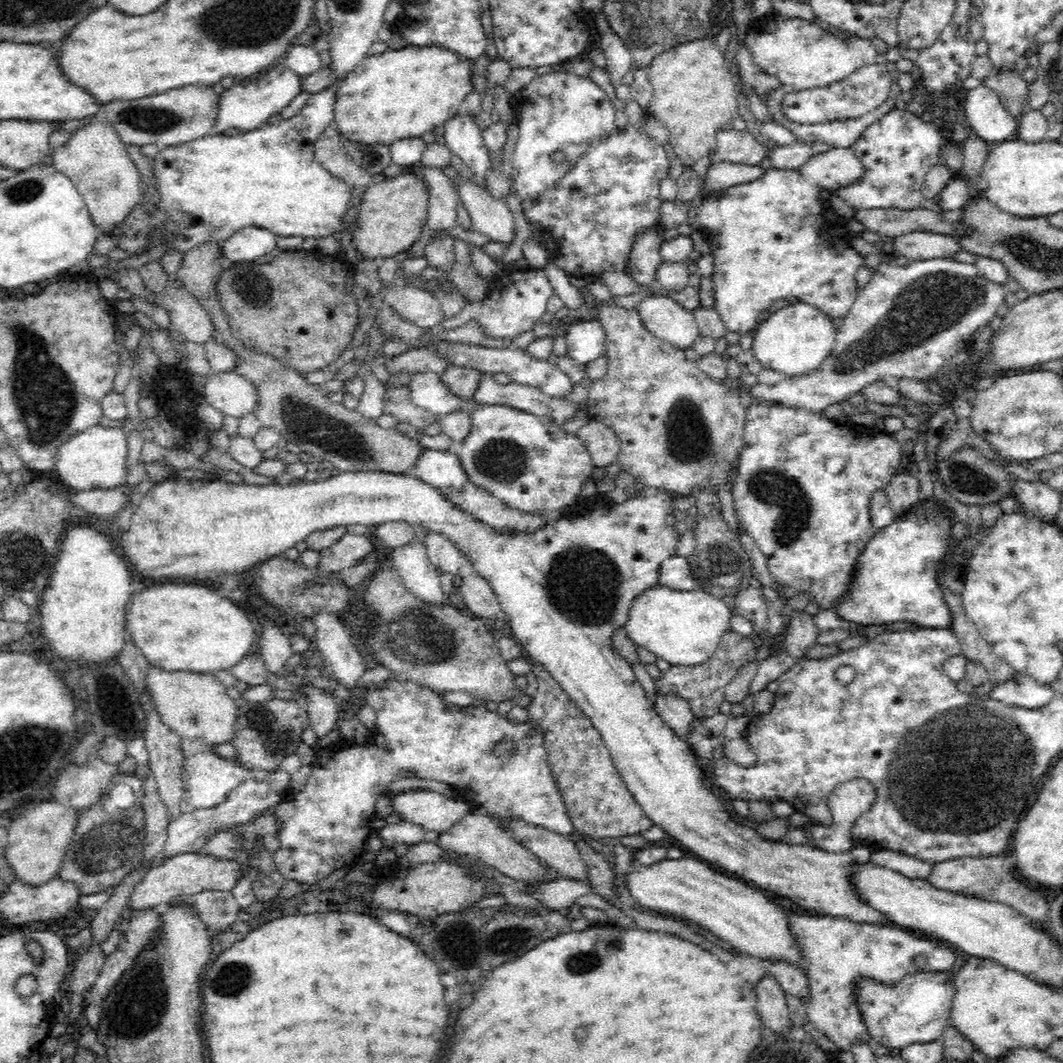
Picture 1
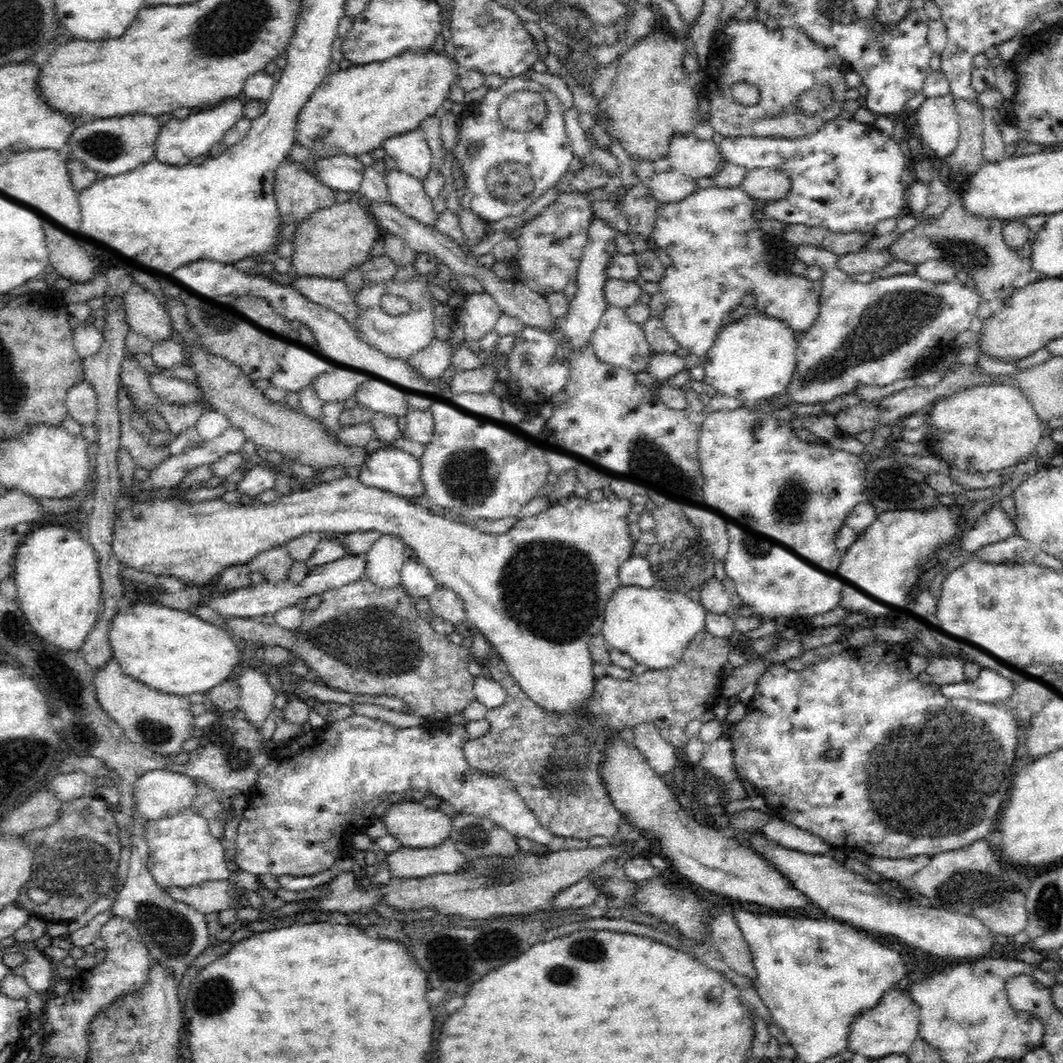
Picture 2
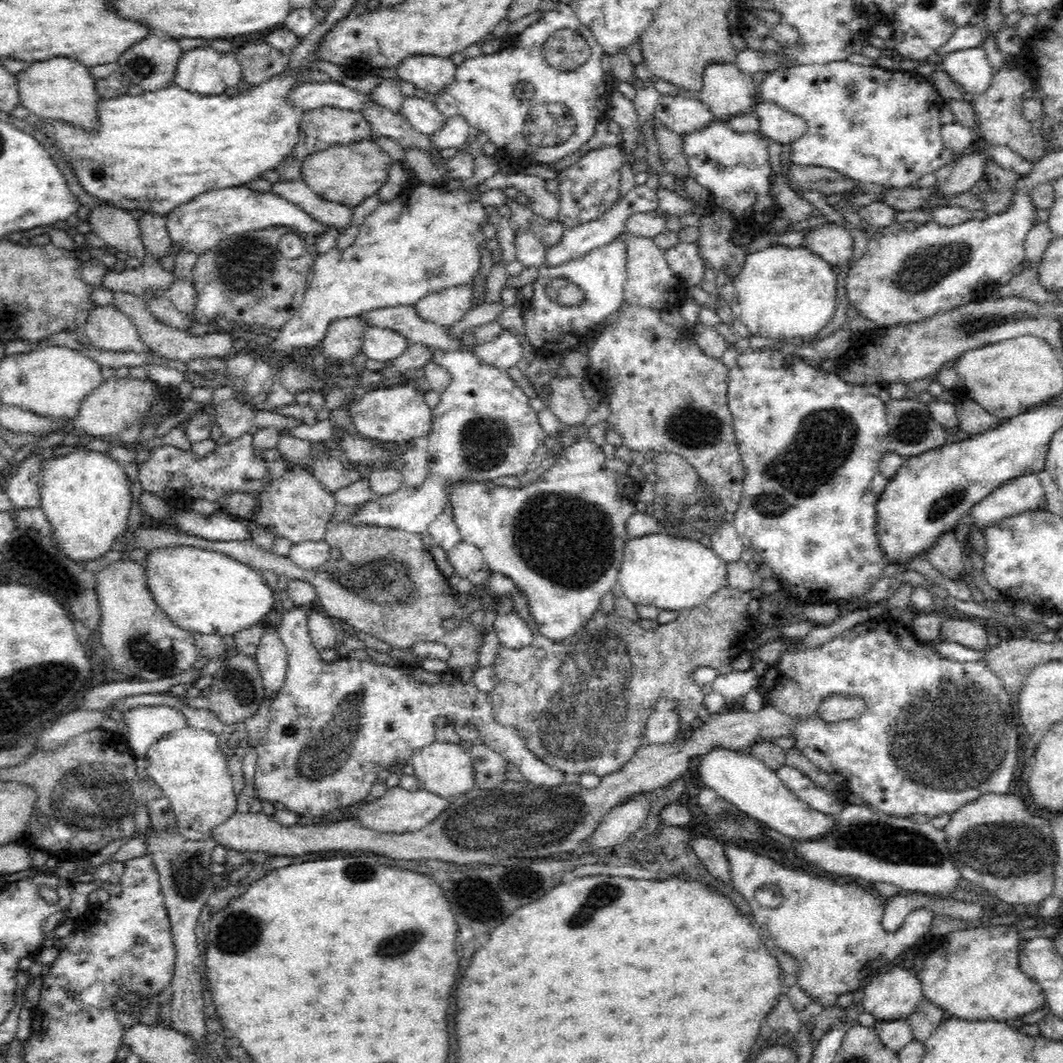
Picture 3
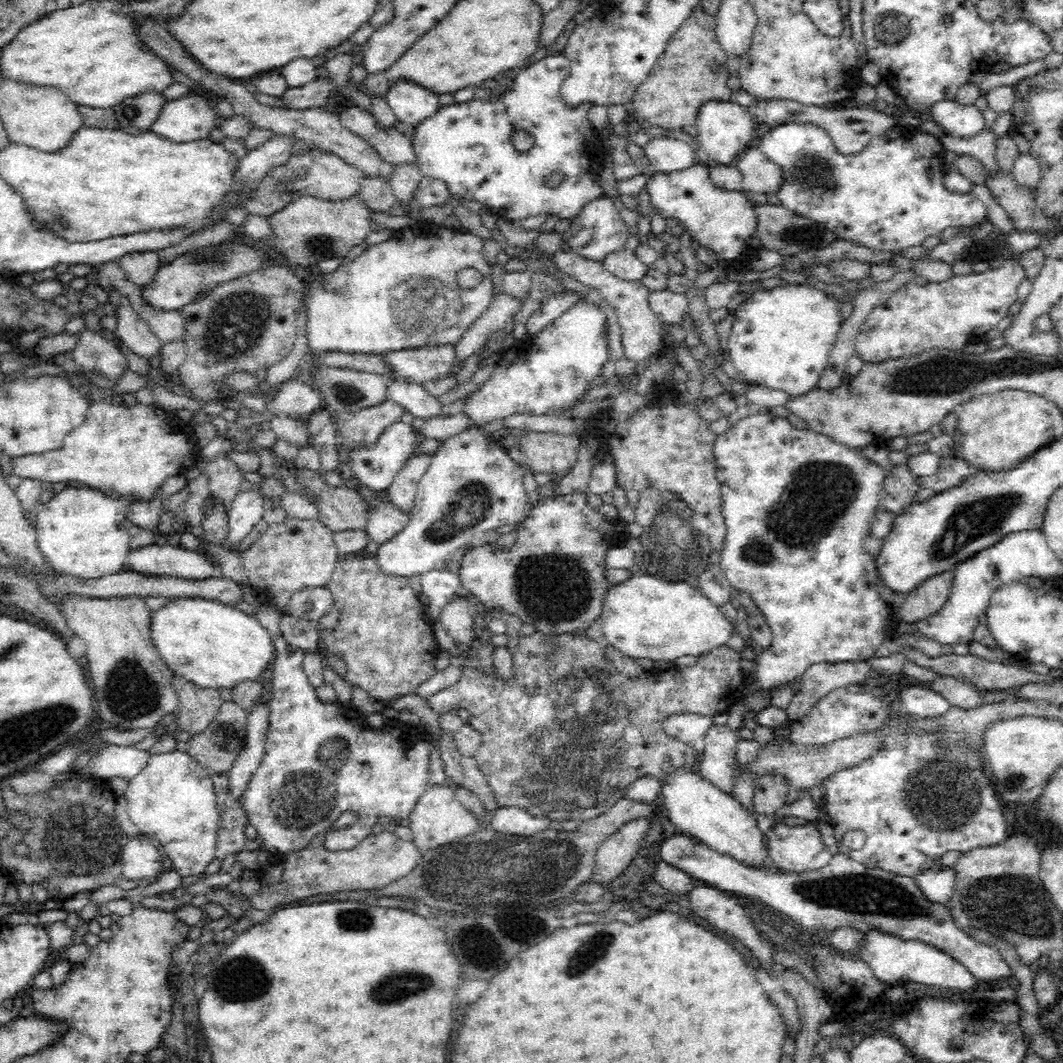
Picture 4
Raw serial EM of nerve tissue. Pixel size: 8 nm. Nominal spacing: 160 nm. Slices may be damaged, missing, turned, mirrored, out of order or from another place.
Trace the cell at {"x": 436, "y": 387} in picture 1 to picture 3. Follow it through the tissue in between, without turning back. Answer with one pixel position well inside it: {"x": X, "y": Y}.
{"x": 381, "y": 344}

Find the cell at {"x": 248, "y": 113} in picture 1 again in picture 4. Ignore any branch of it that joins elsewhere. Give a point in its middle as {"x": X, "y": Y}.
{"x": 188, "y": 120}

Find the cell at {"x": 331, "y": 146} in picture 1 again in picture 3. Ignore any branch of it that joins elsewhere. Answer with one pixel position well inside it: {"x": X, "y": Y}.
{"x": 325, "y": 126}

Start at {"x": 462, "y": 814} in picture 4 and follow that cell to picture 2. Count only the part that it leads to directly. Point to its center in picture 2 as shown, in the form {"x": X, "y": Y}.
{"x": 413, "y": 824}

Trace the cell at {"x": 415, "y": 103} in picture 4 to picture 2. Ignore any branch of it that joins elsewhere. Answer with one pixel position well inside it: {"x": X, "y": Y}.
{"x": 412, "y": 152}

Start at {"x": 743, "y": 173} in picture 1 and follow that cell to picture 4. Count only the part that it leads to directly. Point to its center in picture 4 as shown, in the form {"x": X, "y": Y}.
{"x": 666, "y": 154}

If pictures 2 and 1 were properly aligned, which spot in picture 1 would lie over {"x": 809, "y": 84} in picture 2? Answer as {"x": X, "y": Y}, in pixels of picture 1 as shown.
{"x": 853, "y": 70}

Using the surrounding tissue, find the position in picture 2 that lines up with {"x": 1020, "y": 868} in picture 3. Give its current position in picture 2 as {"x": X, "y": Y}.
{"x": 1012, "y": 908}

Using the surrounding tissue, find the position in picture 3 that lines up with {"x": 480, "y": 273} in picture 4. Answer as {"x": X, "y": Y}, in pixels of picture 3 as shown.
{"x": 487, "y": 224}

